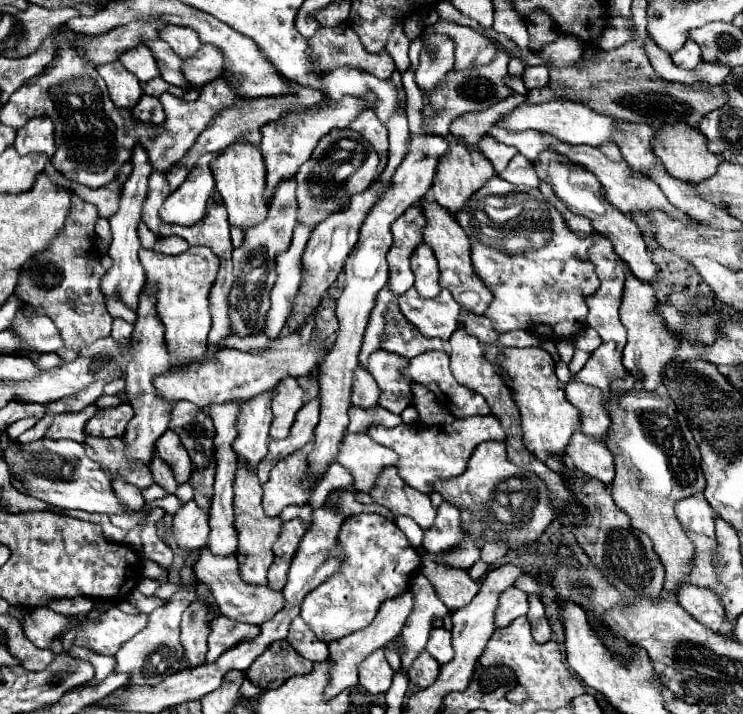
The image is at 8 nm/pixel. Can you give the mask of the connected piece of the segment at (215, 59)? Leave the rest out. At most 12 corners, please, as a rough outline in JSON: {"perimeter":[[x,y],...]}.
{"perimeter":[[203,45],[183,61],[187,83],[203,87],[223,73],[223,55]]}

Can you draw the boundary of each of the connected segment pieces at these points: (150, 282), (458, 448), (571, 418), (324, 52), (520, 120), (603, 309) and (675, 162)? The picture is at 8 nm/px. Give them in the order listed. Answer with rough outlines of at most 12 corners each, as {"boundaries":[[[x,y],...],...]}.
{"boundaries":[[[139,251],[171,363],[199,361],[219,259]],[[493,415],[451,425],[371,425],[399,455],[399,477],[431,493],[465,471],[483,441],[503,441]],[[505,347],[499,367],[527,449],[559,471],[579,411],[541,347]],[[349,23],[321,27],[307,55],[315,73],[335,67],[389,79],[395,63],[385,49],[369,53]],[[577,101],[523,103],[507,131],[545,131],[571,145],[611,141],[613,121]],[[595,235],[589,261],[601,281],[587,297],[587,323],[603,341],[625,347],[619,321],[625,263]],[[663,127],[655,155],[681,181],[701,183],[717,171],[705,135]]]}

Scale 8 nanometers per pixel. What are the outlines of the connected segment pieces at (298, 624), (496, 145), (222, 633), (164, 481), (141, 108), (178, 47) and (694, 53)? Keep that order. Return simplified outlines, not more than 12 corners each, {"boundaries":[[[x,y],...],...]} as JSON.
{"boundaries":[[[295,617],[285,639],[301,657],[321,663],[327,643]],[[481,137],[479,149],[497,173],[517,153],[515,147]],[[219,615],[211,621],[207,663],[259,635],[259,625]],[[159,455],[149,467],[155,483],[167,493],[175,493],[173,471]],[[143,95],[133,117],[159,125],[165,121],[157,97]],[[167,25],[159,31],[181,59],[201,47],[189,27]],[[687,41],[671,59],[681,69],[701,63],[701,47]]]}

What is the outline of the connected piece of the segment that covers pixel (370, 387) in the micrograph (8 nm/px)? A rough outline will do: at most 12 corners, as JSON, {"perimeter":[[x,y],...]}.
{"perimeter":[[357,365],[351,403],[377,405],[379,387],[371,373]]}

